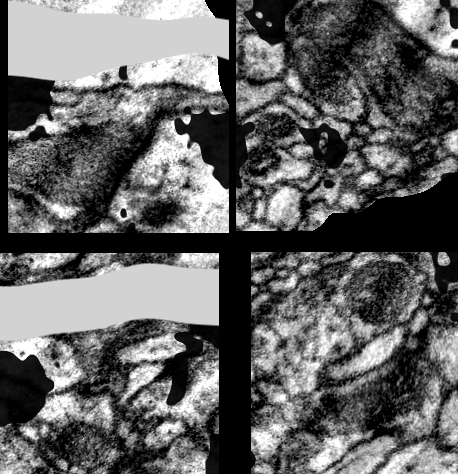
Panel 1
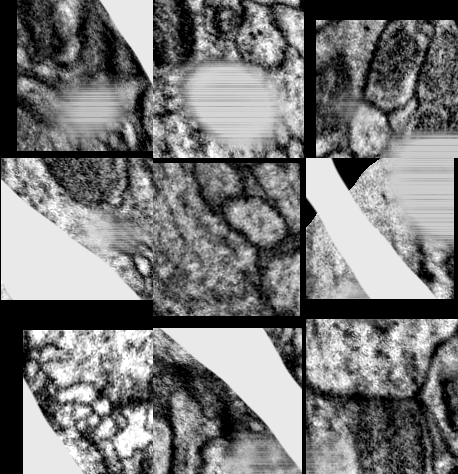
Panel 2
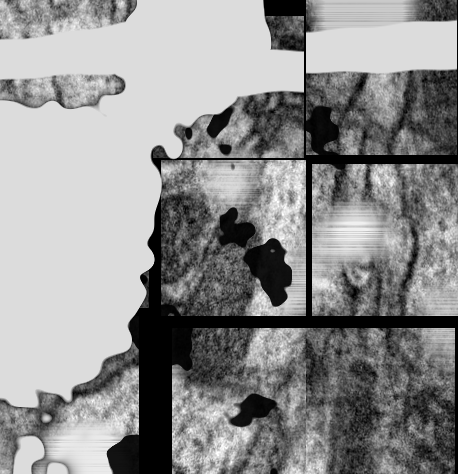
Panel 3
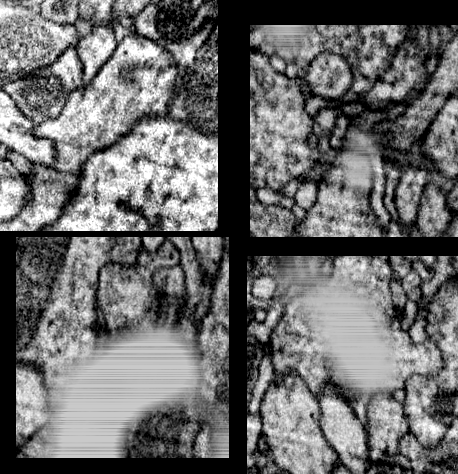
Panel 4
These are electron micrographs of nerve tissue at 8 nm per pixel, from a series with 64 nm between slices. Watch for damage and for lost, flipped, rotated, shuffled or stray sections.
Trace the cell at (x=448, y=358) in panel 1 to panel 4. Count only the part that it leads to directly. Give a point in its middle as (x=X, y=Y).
(x=387, y=419)

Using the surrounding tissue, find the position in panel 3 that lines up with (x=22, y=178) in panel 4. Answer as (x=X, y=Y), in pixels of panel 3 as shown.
(x=3, y=424)

